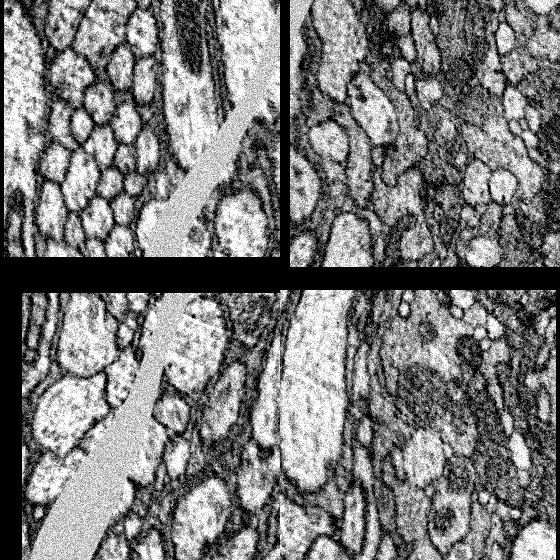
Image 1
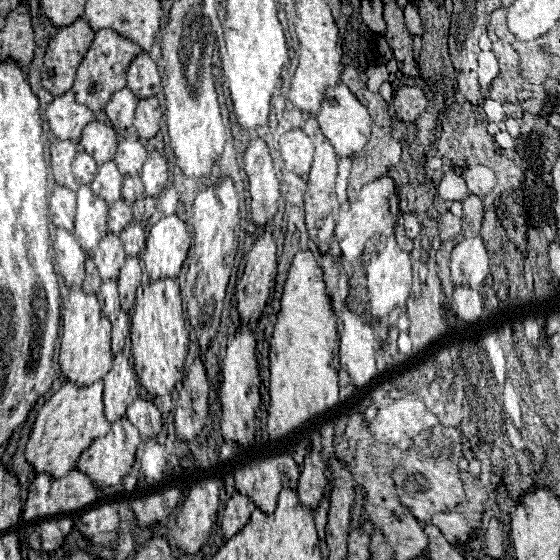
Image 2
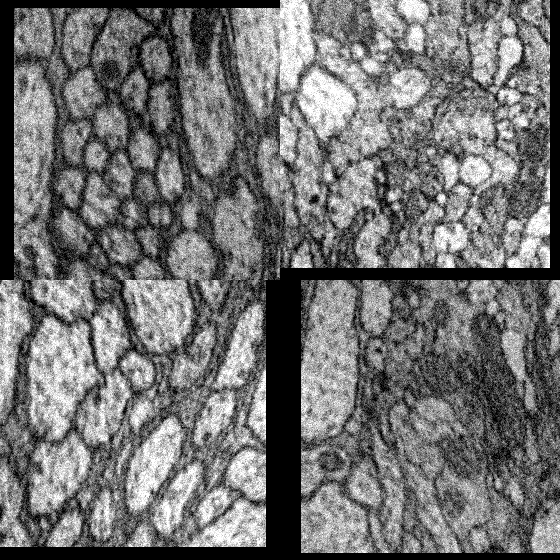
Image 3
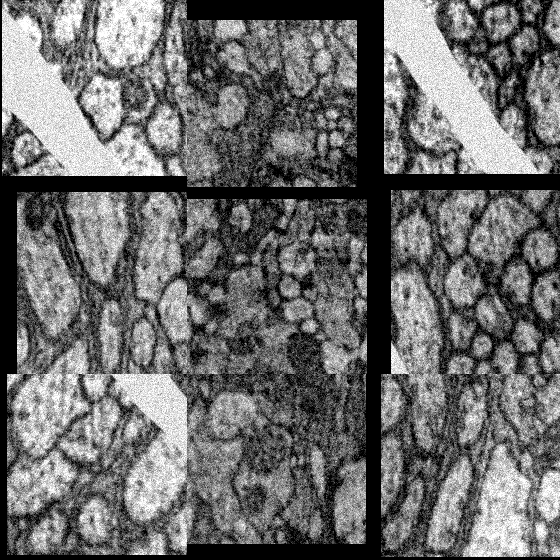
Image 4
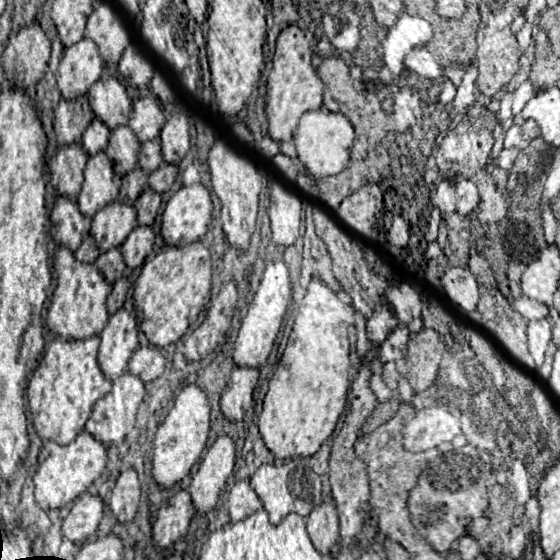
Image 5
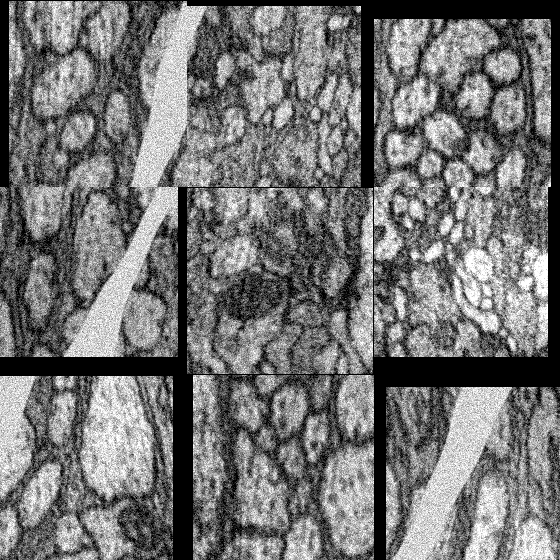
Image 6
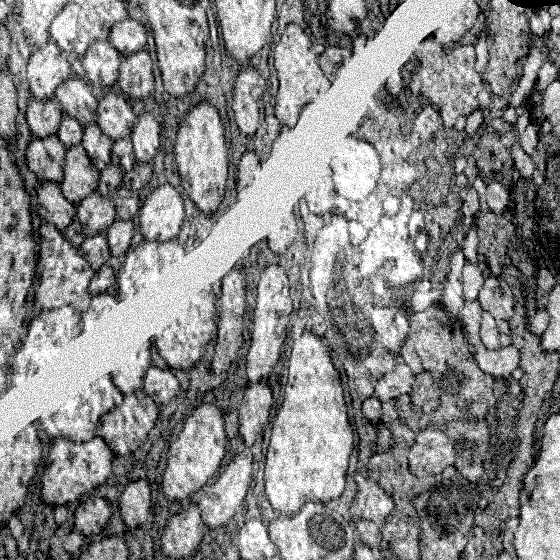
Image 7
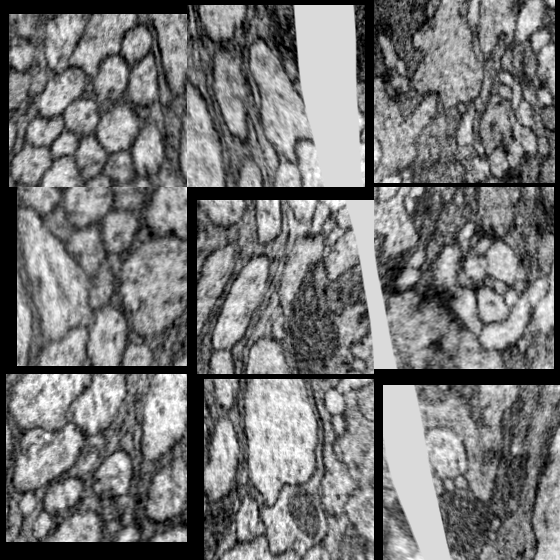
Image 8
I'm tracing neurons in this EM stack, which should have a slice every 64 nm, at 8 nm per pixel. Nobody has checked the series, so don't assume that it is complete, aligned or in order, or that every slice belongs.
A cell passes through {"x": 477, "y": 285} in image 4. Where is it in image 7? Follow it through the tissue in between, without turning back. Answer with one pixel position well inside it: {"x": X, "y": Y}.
{"x": 49, "y": 67}

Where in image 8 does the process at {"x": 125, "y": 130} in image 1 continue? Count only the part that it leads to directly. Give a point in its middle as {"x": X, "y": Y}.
{"x": 118, "y": 126}

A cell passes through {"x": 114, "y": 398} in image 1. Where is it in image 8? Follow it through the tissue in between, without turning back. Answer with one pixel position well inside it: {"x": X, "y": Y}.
{"x": 108, "y": 337}

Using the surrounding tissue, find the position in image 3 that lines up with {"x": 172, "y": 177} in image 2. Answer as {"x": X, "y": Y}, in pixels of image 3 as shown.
{"x": 190, "y": 194}

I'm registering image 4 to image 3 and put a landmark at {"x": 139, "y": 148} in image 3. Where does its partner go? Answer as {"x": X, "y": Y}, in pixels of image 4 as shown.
{"x": 523, "y": 341}

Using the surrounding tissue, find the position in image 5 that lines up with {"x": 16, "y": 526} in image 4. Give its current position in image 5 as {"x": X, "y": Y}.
{"x": 48, "y": 520}

